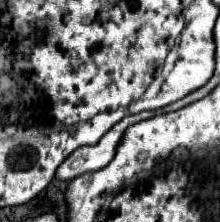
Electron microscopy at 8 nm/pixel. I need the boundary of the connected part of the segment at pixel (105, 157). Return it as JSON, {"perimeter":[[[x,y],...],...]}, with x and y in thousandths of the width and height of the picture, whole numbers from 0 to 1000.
{"perimeter":[[[627,509],[627,518],[591,518],[591,527],[564,527],[555,545],[536,545],[536,563],[518,563],[436,653],[418,662],[373,662],[373,671],[345,671],[273,752],[264,752],[264,779],[255,797],[282,806],[282,815],[309,815],[309,806],[336,806],[373,779],[400,779],[400,770],[436,770],[473,743],[491,743],[491,725],[509,725],[509,707],[527,698],[527,671],[573,599],[582,572],[600,572],[609,554],[645,545],[645,536],[673,536],[673,527],[700,527],[709,509]]]}

